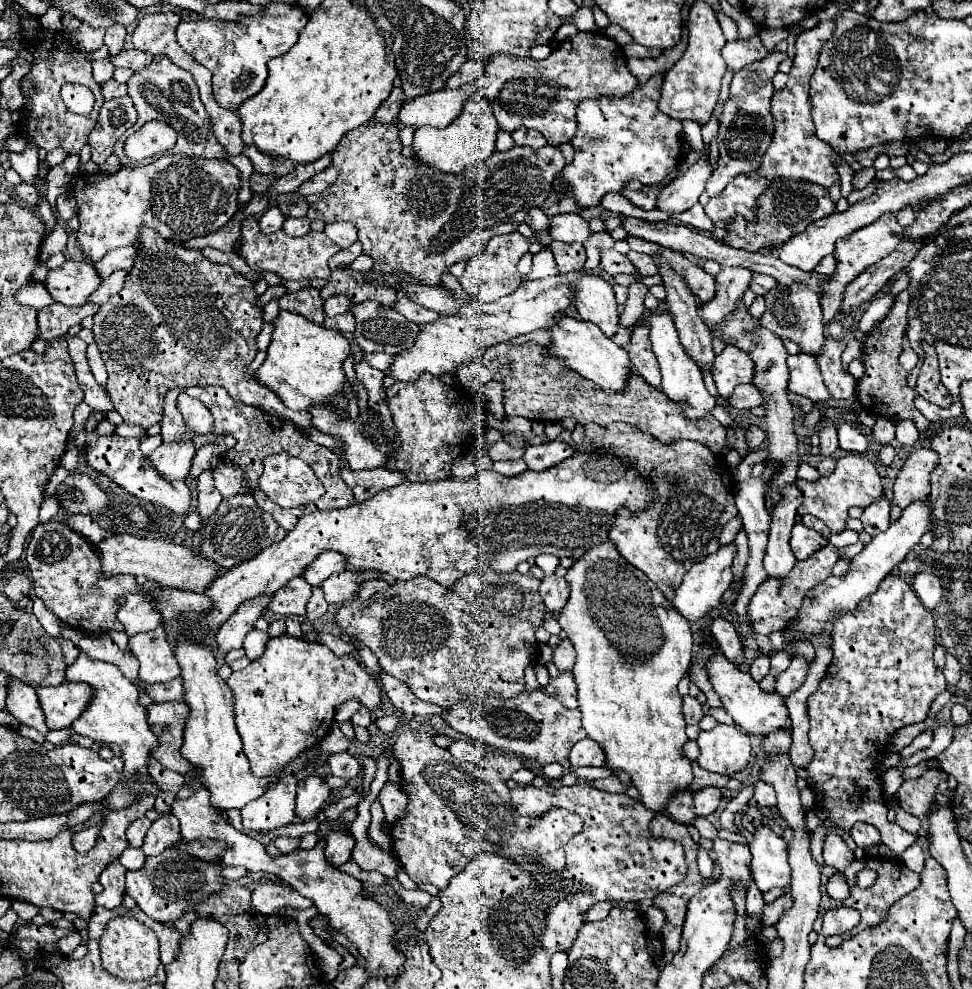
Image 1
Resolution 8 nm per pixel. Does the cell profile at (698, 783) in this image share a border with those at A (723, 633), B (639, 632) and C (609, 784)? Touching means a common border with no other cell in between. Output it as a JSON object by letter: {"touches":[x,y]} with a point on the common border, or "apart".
{"A":"apart","B":{"touches":[692,775]},"C":"apart"}

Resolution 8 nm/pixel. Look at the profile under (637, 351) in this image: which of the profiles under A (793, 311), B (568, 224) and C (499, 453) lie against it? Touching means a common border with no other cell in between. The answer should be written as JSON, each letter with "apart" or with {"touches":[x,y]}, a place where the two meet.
{"A":"apart","B":"apart","C":"apart"}

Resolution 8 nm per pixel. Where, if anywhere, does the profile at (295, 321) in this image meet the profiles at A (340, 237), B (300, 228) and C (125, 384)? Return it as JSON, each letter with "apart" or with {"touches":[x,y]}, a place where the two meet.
{"A":"apart","B":"apart","C":{"touches":[277,396]}}

